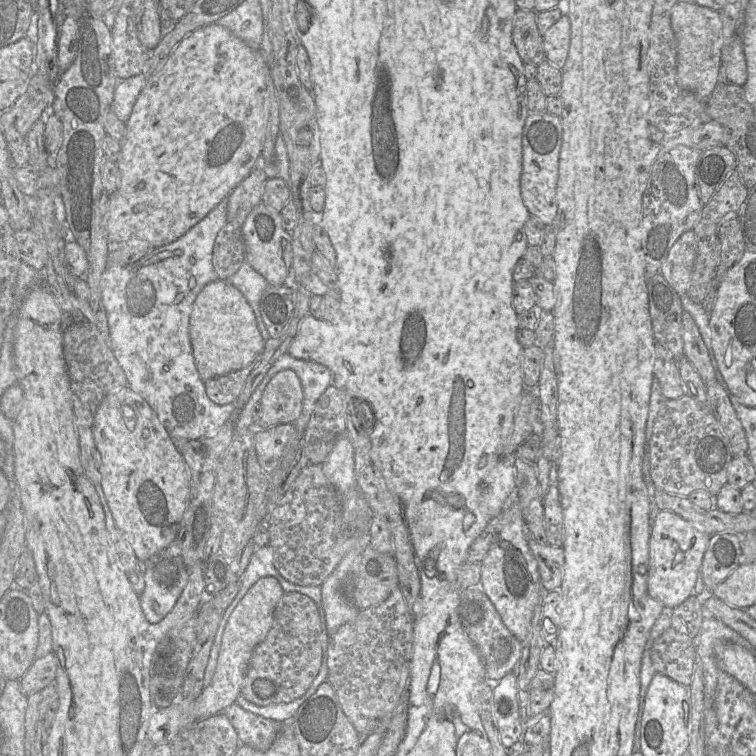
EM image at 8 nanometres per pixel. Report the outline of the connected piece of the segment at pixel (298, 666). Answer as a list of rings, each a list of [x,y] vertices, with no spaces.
[[[285,592],[274,610],[272,627],[252,653],[241,695],[259,706],[289,703],[301,697],[321,667],[321,634],[321,620],[314,601],[299,592]]]

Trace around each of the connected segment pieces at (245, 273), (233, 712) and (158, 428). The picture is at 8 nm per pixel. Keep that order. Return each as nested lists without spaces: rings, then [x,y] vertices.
[[[246,261],[234,275],[225,281],[228,281],[243,294],[253,310],[261,337],[266,342],[270,336],[260,313],[260,299],[264,290],[269,286],[267,281]]]
[[[236,702],[221,713],[226,715],[237,731],[240,743],[258,751],[266,751],[273,745],[283,725],[283,721],[249,712]]]
[[[128,386],[108,394],[100,403],[93,422],[93,440],[102,458],[96,469],[115,524],[130,543],[137,559],[146,562],[178,538],[190,490],[184,459],[154,410]]]

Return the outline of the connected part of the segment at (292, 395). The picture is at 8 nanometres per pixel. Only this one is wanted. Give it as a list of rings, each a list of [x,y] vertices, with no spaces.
[[[283,370],[275,374],[265,387],[260,404],[258,429],[295,423],[303,408],[303,388],[296,373]]]

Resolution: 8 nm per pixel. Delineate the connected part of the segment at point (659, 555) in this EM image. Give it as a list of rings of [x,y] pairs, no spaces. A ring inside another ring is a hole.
[[[660,510],[651,522],[647,592],[672,610],[692,595],[710,536],[669,510]]]

